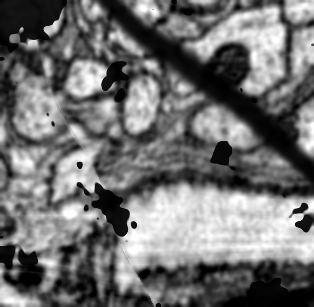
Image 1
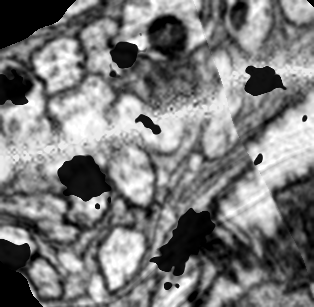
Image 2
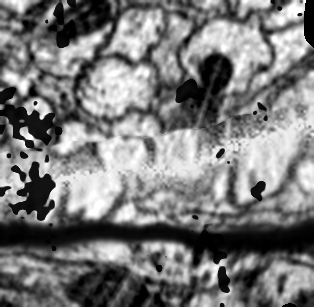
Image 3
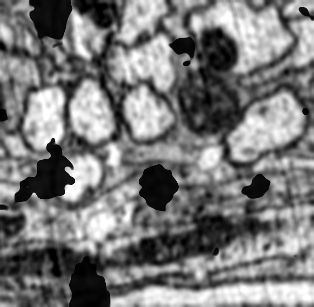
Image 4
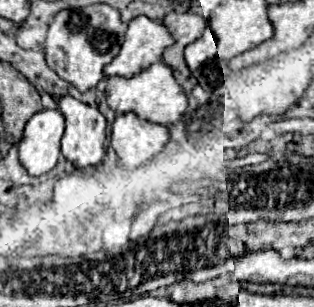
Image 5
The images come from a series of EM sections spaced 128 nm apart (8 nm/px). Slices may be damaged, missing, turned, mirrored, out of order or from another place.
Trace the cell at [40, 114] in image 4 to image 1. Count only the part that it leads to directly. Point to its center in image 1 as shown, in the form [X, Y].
[88, 76]

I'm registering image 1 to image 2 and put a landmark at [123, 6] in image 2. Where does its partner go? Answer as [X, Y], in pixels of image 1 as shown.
[211, 22]

